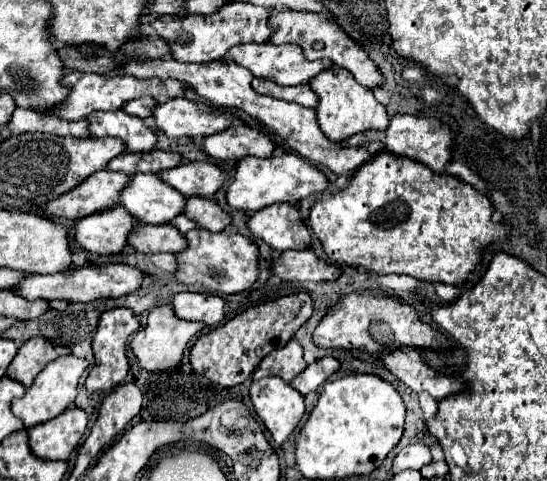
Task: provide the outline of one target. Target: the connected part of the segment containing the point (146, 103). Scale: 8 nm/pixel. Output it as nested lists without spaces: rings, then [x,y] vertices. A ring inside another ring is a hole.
[[[141,96],[141,98],[129,100],[121,110],[127,112],[127,114],[133,114],[133,116],[137,116],[137,118],[147,118],[147,116],[151,116],[151,110],[153,110],[155,104],[157,104],[157,102],[155,102],[153,98]]]

